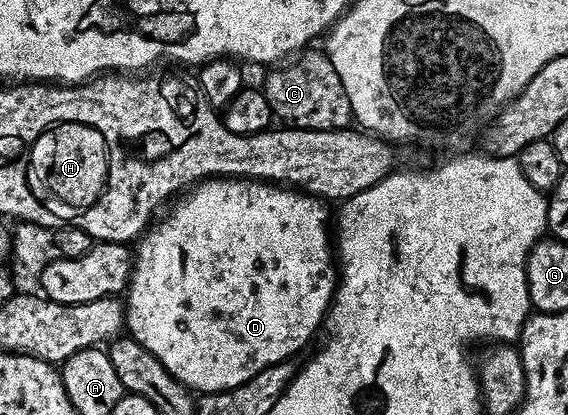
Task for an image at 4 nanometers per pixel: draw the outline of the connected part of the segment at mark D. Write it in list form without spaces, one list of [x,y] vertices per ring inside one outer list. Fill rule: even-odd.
[[[204,179],[195,187],[183,192],[167,208],[168,216],[161,223],[160,220],[153,222],[135,244],[132,278],[128,280],[126,288],[127,334],[138,340],[146,349],[150,349],[150,353],[158,357],[158,361],[168,372],[193,393],[234,389],[250,381],[250,377],[254,377],[262,369],[291,360],[292,354],[302,350],[311,341],[312,334],[321,330],[324,316],[328,314],[328,308],[332,305],[332,295],[336,291],[338,267],[334,262],[334,243],[330,238],[328,207],[329,204],[325,200],[317,199],[315,195],[307,195],[305,191],[287,185],[265,183],[258,179]]]

